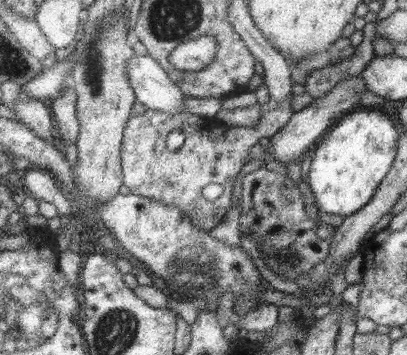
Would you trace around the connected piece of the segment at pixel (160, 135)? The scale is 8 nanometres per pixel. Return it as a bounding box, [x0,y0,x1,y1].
[123,94,293,231]

